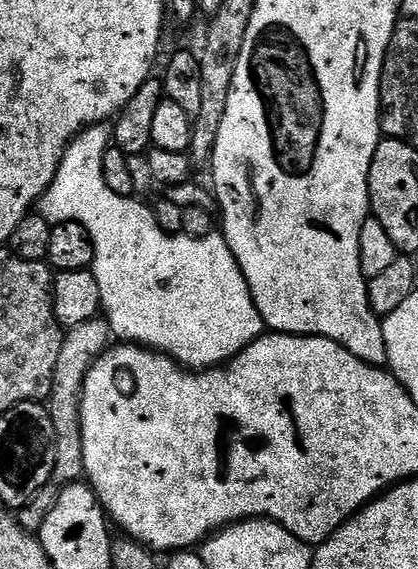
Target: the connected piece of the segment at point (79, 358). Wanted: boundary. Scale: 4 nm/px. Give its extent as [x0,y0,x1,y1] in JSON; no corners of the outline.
[16,316,111,531]

